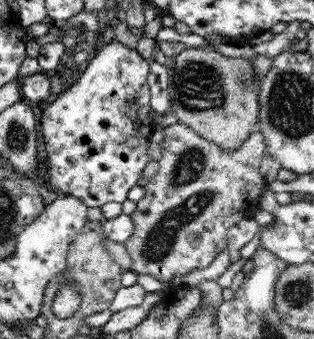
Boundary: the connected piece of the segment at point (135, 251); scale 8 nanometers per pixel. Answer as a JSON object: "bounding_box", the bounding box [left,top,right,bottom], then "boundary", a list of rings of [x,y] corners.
{"bounding_box":[125,122,268,281],"boundary":[[[180,122],[164,128],[163,137],[164,151],[159,160],[159,170],[143,187],[144,198],[136,202],[136,211],[130,215],[134,222],[134,233],[125,246],[133,261],[133,271],[151,275],[160,281],[170,281],[175,275],[207,268],[227,248],[226,233],[230,227],[240,223],[240,218],[252,218],[260,209],[260,199],[268,183],[258,168],[266,150],[264,134],[260,131],[252,132],[238,149],[232,151],[209,142]]]}

